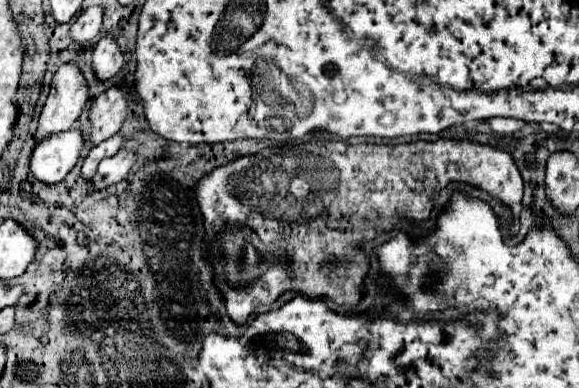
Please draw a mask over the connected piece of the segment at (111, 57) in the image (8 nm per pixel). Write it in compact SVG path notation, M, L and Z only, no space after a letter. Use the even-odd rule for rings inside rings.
M106 37L96 45L92 53L92 69L98 81L112 79L120 71L122 63L124 63L122 53L118 49L118 43L112 37Z

